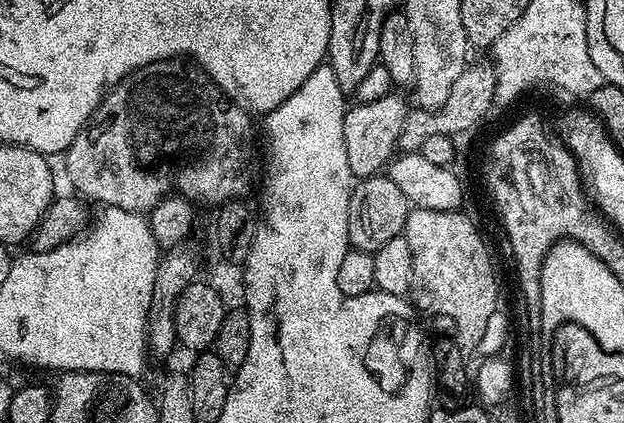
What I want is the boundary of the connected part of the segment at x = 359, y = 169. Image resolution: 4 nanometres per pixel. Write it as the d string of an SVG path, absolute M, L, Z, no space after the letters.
M391 91L384 99L372 103L354 103L347 108L344 123L344 147L348 151L348 167L356 179L381 174L395 156L400 131L406 122L408 106L401 92Z

